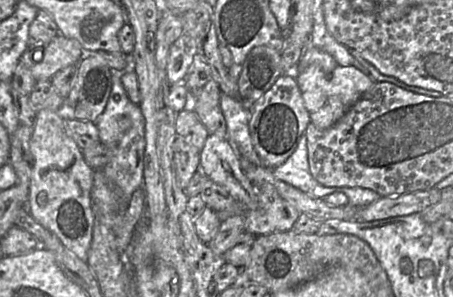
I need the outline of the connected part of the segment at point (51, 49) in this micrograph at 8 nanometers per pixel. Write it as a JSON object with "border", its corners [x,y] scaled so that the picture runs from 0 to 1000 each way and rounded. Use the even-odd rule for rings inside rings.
{"border":[[[132,111],[95,162],[88,209],[73,202],[73,178],[73,165],[60,162],[42,205],[66,232],[82,273],[110,266],[126,239],[181,202],[177,145]]]}

